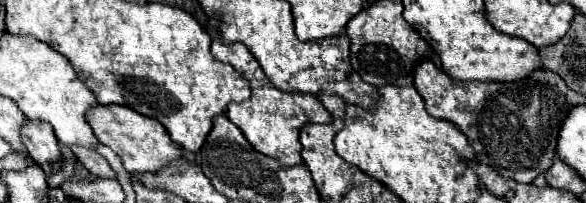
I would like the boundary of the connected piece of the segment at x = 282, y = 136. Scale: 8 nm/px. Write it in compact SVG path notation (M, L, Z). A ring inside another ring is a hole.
M210 20L210 34L212 34L212 54L224 62L224 64L230 64L236 68L236 72L240 72L248 82L250 82L250 88L252 88L252 98L244 100L244 102L232 102L226 110L226 116L230 118L230 122L234 122L242 134L246 136L246 140L252 144L254 150L258 150L260 154L266 154L270 158L276 158L282 166L296 166L302 162L302 156L300 156L300 150L302 150L302 144L298 140L298 134L300 134L300 128L308 122L332 122L332 116L330 112L322 106L322 102L316 98L316 96L304 96L304 94L286 94L282 90L276 90L270 80L266 78L266 74L262 72L260 64L256 62L256 58L248 52L248 48L240 42L234 42L234 44L222 44L220 40L220 34L216 34L214 26L216 26L216 20Z

